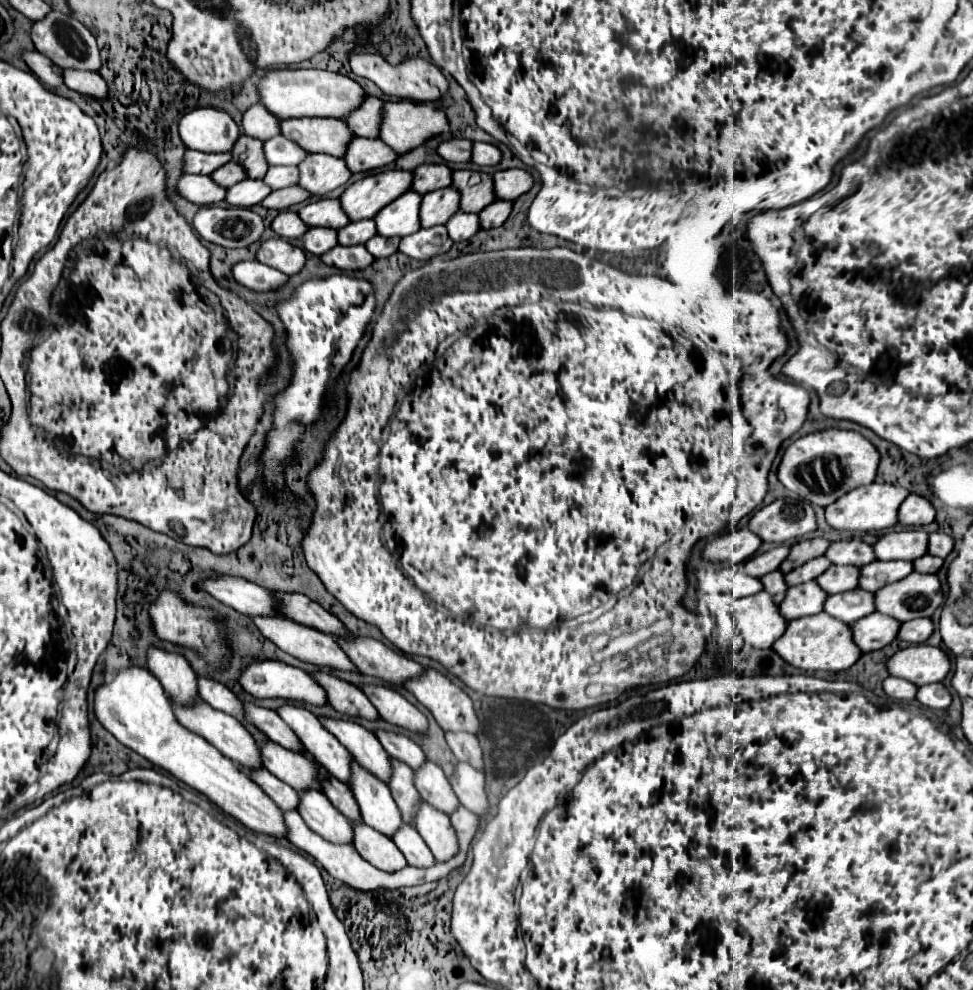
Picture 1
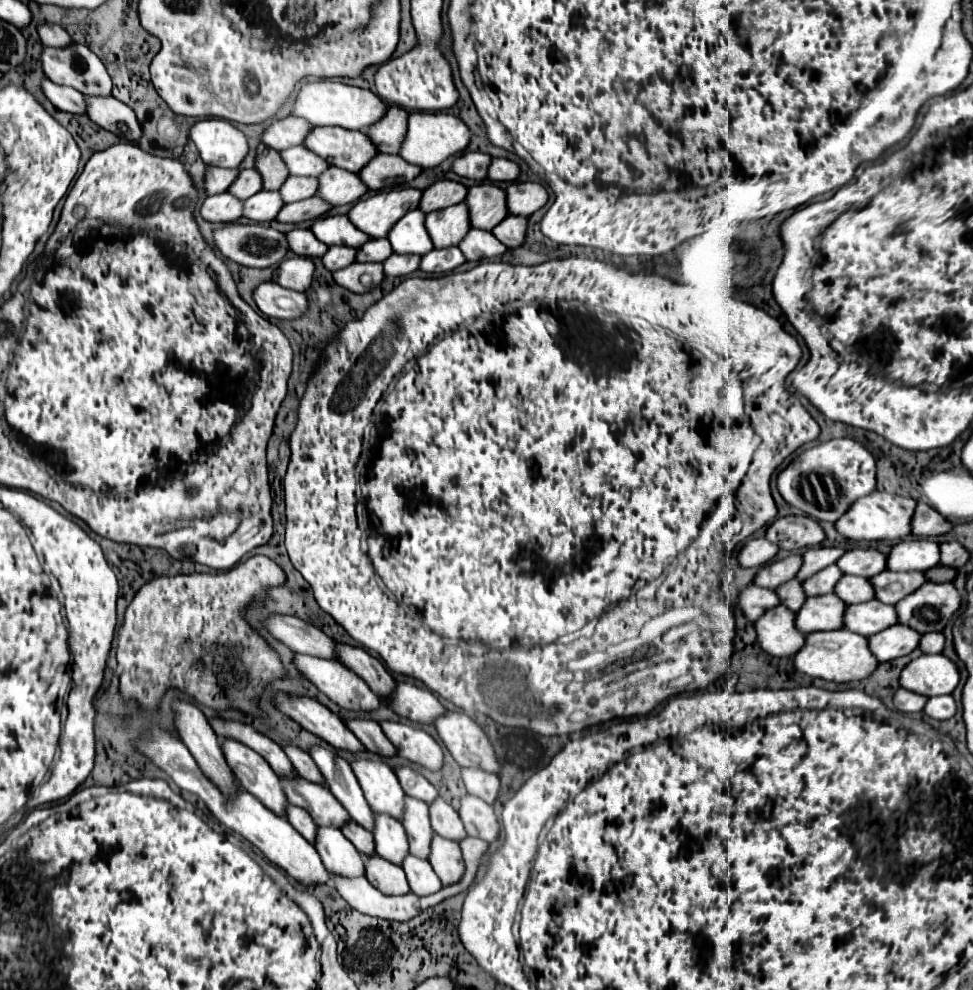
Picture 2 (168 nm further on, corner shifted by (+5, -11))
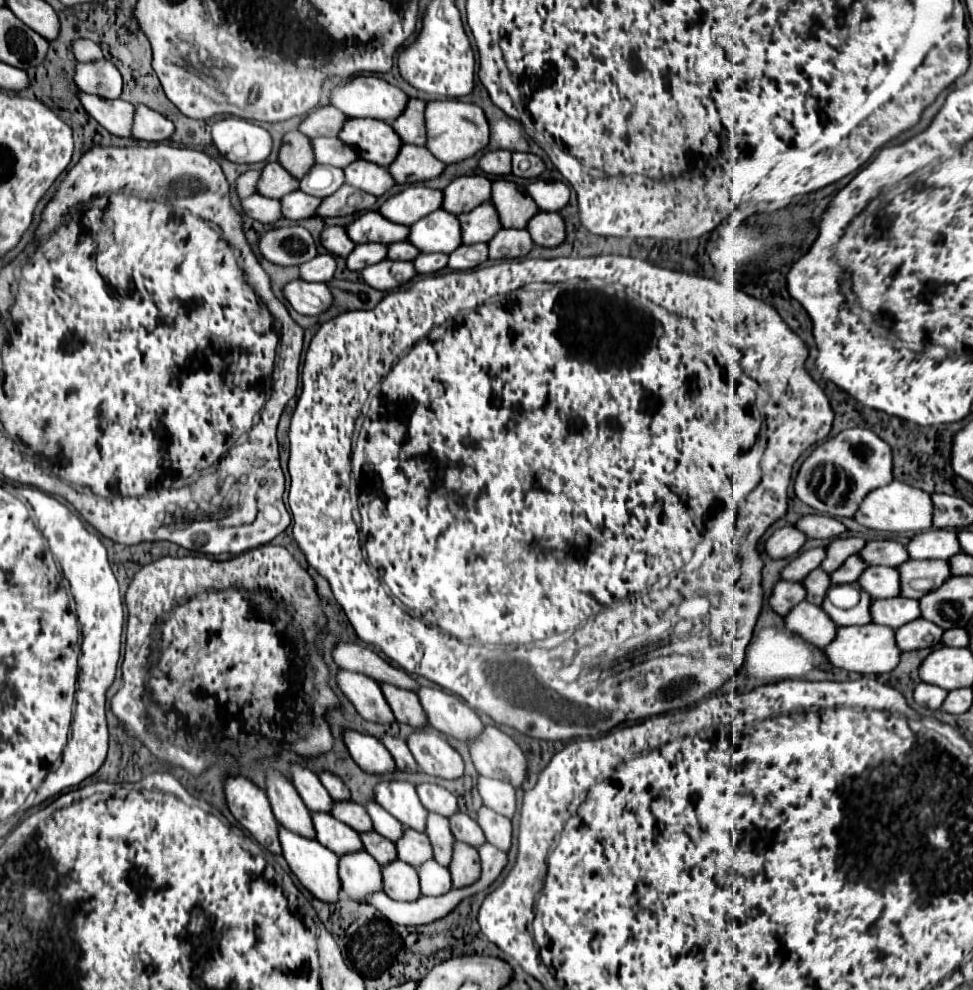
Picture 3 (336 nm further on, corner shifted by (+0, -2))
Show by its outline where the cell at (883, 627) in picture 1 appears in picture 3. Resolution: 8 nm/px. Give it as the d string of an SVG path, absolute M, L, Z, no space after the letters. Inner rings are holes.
M919 618L917 622L909 622L897 630L897 646L901 650L921 650L921 648L933 648L941 642L943 630L935 624L931 624L925 618Z

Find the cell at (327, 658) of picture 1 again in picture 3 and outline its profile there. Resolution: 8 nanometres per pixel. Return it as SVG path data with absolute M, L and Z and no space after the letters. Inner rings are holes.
M339 670L337 684L365 720L377 722L377 724L395 722L395 716L391 714L391 708L389 708L387 700L383 698L381 686L377 682L373 682L371 678L367 678L365 674Z

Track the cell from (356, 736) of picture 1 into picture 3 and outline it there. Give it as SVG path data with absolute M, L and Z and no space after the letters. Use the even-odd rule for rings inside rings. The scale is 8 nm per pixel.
M383 780L375 788L375 800L407 828L425 832L429 812L419 802L413 784L399 782L399 780Z

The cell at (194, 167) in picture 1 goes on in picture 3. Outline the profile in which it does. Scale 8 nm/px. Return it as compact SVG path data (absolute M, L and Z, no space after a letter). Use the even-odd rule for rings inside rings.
M249 170L249 172L241 174L237 178L237 186L235 186L237 188L237 194L241 198L251 196L251 194L259 194L257 192L257 182L259 182L259 170Z

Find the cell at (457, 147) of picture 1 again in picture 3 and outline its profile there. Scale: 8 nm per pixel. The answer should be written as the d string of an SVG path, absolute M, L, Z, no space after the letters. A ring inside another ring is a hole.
M509 150L487 152L485 156L481 156L479 164L487 174L507 176L507 174L511 174L511 152Z

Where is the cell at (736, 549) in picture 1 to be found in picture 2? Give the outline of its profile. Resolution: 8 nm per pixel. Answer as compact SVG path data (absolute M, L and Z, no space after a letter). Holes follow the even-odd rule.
M748 539L738 553L738 563L740 567L762 567L776 553L778 553L778 547L774 543L766 539Z

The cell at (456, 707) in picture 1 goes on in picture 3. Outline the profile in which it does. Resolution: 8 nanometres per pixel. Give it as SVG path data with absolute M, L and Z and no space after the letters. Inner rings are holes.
M485 726L481 738L469 744L473 764L481 776L509 782L521 788L527 776L527 758L523 750L499 728Z

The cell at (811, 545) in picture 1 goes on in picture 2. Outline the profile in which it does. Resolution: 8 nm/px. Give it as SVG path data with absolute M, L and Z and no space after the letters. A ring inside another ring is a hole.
M812 547L802 555L802 567L798 573L798 581L806 581L808 577L812 577L814 573L818 573L818 569L824 569L832 563L836 563L840 557L844 555L842 547Z

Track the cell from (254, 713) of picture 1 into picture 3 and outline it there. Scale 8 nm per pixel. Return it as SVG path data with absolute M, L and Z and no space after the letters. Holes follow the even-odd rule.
M321 772L321 774L319 774L319 780L321 780L321 784L327 788L327 792L331 794L331 798L333 798L335 802L351 800L349 788L347 788L347 786L343 784L343 780L337 778L335 774L331 774L331 772Z

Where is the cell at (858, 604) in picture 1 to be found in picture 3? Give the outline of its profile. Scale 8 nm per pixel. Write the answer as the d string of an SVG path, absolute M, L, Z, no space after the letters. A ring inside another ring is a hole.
M895 596L895 598L887 598L887 600L875 600L871 604L871 614L873 614L873 622L891 626L895 630L907 622L921 618L919 602L903 598L903 596Z

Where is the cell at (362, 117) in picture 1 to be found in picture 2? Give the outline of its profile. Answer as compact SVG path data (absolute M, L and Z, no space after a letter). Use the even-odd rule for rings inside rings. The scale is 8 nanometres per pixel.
M390 105L386 115L374 123L366 135L380 153L396 153L406 135L406 111Z

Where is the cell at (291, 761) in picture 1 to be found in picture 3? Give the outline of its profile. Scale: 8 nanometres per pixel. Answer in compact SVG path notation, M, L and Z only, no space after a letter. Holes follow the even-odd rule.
M335 802L331 816L335 816L337 820L341 820L343 824L351 826L357 832L373 830L371 818L369 818L367 810L363 810L361 804L355 804L355 802Z

